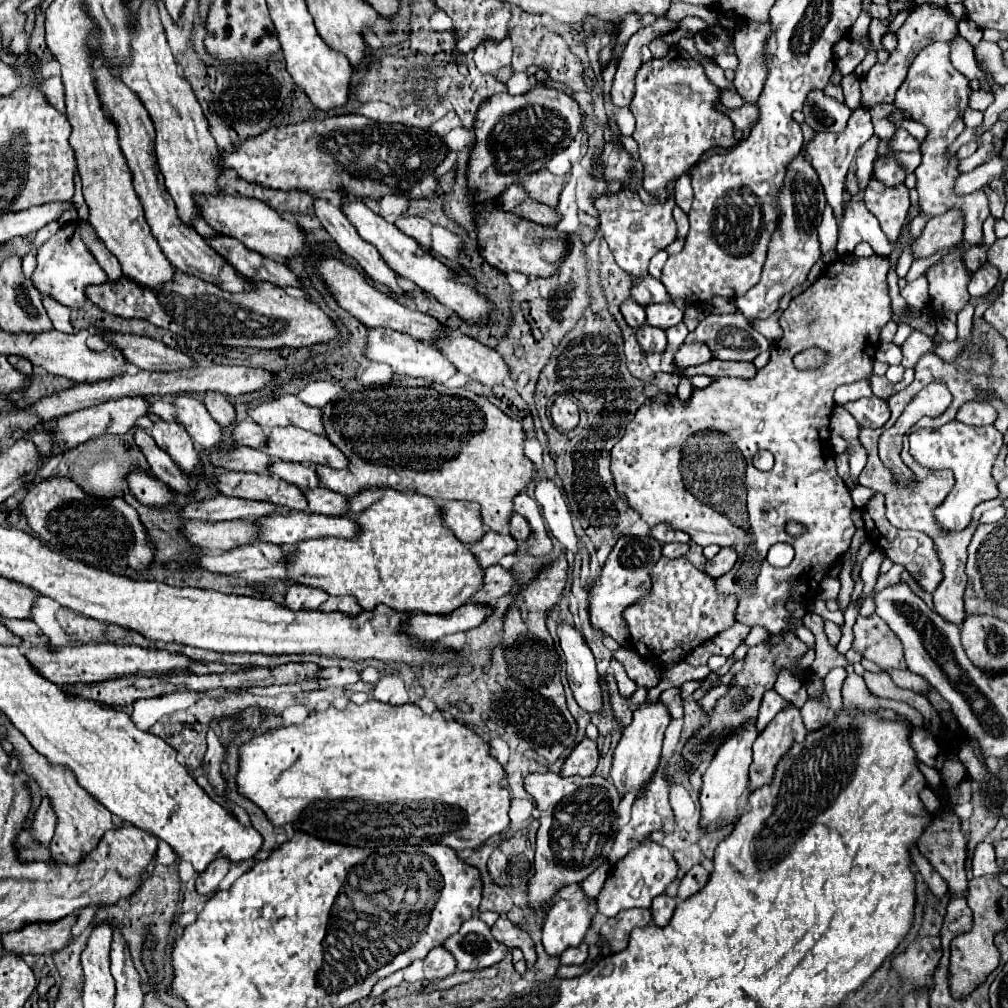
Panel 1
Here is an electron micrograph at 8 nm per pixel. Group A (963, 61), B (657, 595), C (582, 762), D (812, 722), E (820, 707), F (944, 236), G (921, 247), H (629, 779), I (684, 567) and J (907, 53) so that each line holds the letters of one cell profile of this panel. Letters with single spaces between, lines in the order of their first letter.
A
B I
C
D E
F G
H
J

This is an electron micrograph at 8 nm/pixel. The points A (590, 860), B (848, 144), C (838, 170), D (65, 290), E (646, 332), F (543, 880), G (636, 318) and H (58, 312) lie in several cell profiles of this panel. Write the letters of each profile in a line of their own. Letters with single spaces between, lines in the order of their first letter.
A F
B C
D
E
G
H

